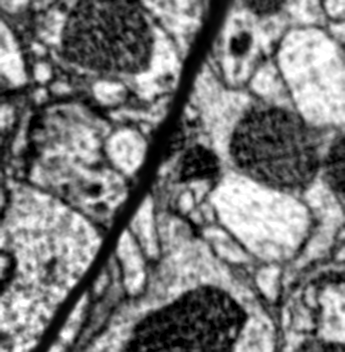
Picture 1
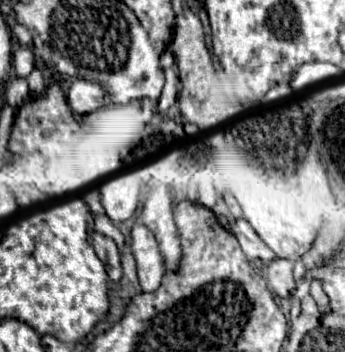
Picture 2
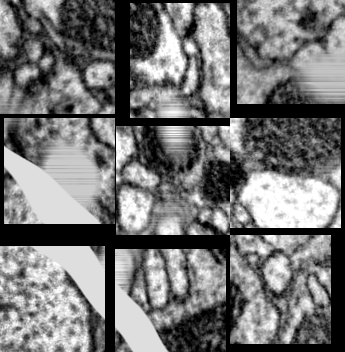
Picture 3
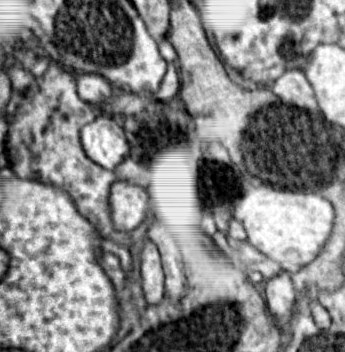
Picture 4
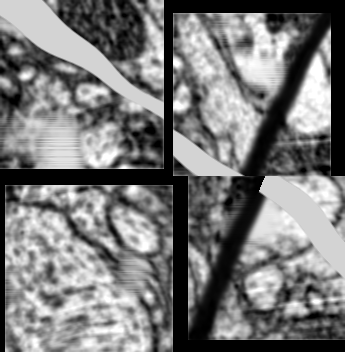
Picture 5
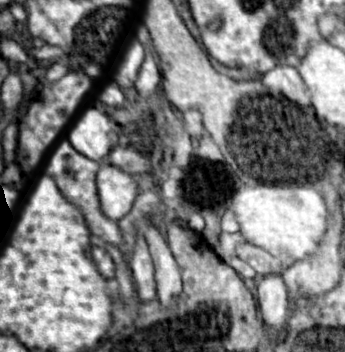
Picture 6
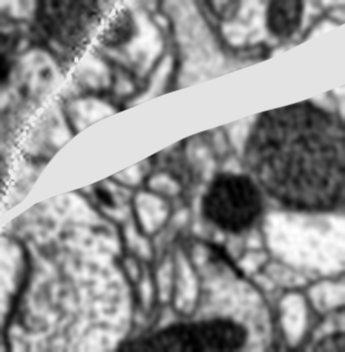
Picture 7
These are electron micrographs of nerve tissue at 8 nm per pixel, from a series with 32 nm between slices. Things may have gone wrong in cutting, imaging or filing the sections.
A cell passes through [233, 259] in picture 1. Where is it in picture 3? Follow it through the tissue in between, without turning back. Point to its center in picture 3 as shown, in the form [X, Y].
[247, 241]

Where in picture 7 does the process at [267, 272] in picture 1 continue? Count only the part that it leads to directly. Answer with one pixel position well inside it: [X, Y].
[293, 307]

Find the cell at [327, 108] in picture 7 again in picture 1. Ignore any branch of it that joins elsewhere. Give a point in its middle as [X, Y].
[266, 82]

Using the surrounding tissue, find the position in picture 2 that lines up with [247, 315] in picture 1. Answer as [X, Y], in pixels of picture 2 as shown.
[258, 304]

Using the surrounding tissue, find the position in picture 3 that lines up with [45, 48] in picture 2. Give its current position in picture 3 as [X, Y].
[58, 36]

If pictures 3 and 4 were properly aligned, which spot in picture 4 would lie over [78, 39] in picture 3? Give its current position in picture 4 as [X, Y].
[69, 51]

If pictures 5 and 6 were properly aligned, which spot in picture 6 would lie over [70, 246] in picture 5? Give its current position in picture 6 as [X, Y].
[52, 211]

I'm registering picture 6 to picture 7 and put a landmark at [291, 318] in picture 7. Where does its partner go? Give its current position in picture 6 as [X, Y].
[271, 308]

